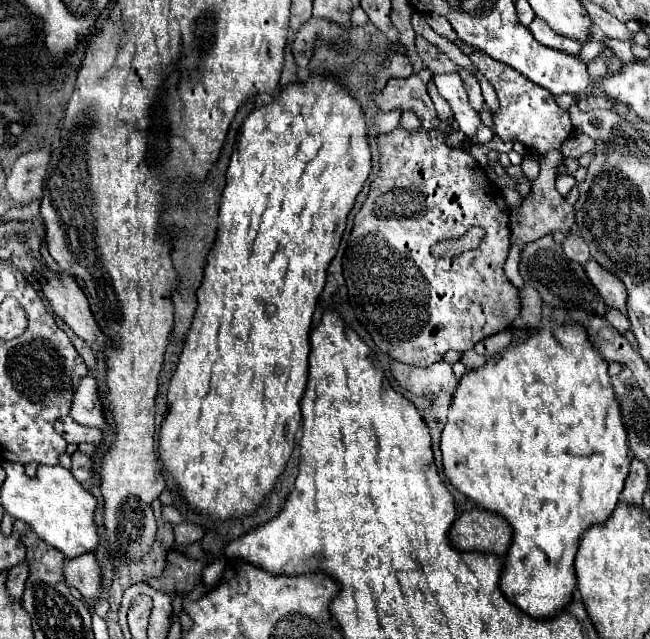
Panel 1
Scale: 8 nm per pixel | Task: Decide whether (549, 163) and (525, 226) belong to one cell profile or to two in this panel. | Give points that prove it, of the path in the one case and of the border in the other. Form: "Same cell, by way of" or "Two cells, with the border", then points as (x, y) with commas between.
Same cell, by way of (537, 191)

